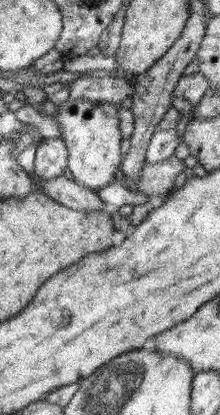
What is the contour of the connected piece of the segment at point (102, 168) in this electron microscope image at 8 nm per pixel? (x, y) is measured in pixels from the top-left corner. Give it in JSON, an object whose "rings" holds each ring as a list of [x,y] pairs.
{"rings":[[[68,98],[63,102],[54,116],[61,128],[61,139],[68,149],[68,170],[72,172],[74,181],[78,184],[99,189],[115,180],[115,172],[121,166],[121,130],[119,129],[118,106],[112,103],[95,103],[86,99]]]}

